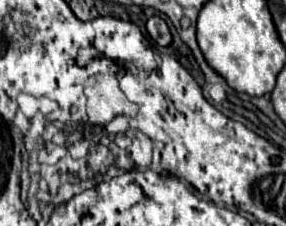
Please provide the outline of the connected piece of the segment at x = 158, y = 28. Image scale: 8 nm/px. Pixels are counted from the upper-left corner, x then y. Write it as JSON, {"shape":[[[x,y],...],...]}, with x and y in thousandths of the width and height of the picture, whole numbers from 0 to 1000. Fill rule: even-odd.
{"shape":[[[535,71],[535,80],[514,88],[514,142],[521,142],[521,159],[528,159],[556,204],[591,204],[591,195],[598,195],[591,115],[584,115],[577,88],[556,80],[556,71]]]}

